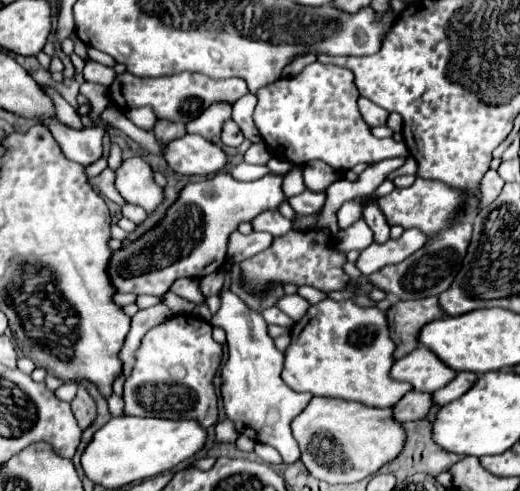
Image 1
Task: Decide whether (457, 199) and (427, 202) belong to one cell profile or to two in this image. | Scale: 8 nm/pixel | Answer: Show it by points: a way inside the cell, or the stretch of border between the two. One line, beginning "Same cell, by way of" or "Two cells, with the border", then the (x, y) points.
Same cell, by way of (442, 200)

